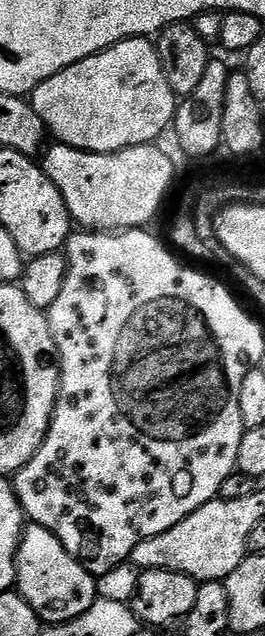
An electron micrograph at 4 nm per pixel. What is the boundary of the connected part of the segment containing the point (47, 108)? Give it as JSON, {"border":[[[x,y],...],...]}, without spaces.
{"border":[[[127,38],[86,60],[78,60],[78,64],[62,68],[62,72],[50,76],[50,80],[38,84],[38,88],[30,95],[30,101],[34,112],[42,116],[45,131],[51,137],[53,134],[57,143],[95,154],[113,154],[116,150],[131,146],[155,143],[156,137],[167,126],[169,129],[173,125],[178,96],[162,72],[155,45],[148,38]]]}

